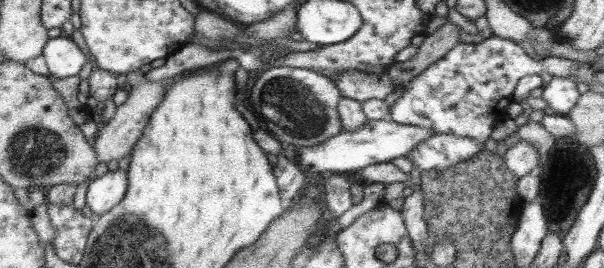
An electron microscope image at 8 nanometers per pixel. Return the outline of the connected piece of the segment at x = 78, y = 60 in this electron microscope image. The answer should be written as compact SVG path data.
M67 36L48 38L41 50L51 78L75 76L85 64L85 55Z

